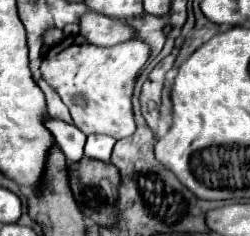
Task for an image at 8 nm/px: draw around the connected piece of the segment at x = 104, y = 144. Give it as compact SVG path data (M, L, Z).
M101 134L87 136L87 144L85 144L85 156L93 158L93 160L109 162L109 160L111 160L113 146L115 146L115 140L113 140L113 138L109 138L109 136L101 136Z

